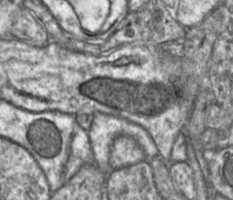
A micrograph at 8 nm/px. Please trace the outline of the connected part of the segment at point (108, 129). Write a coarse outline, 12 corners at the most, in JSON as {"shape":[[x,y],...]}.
{"shape":[[95,112],[88,137],[94,163],[106,175],[112,143],[133,137],[147,161],[159,155],[144,127]]}

